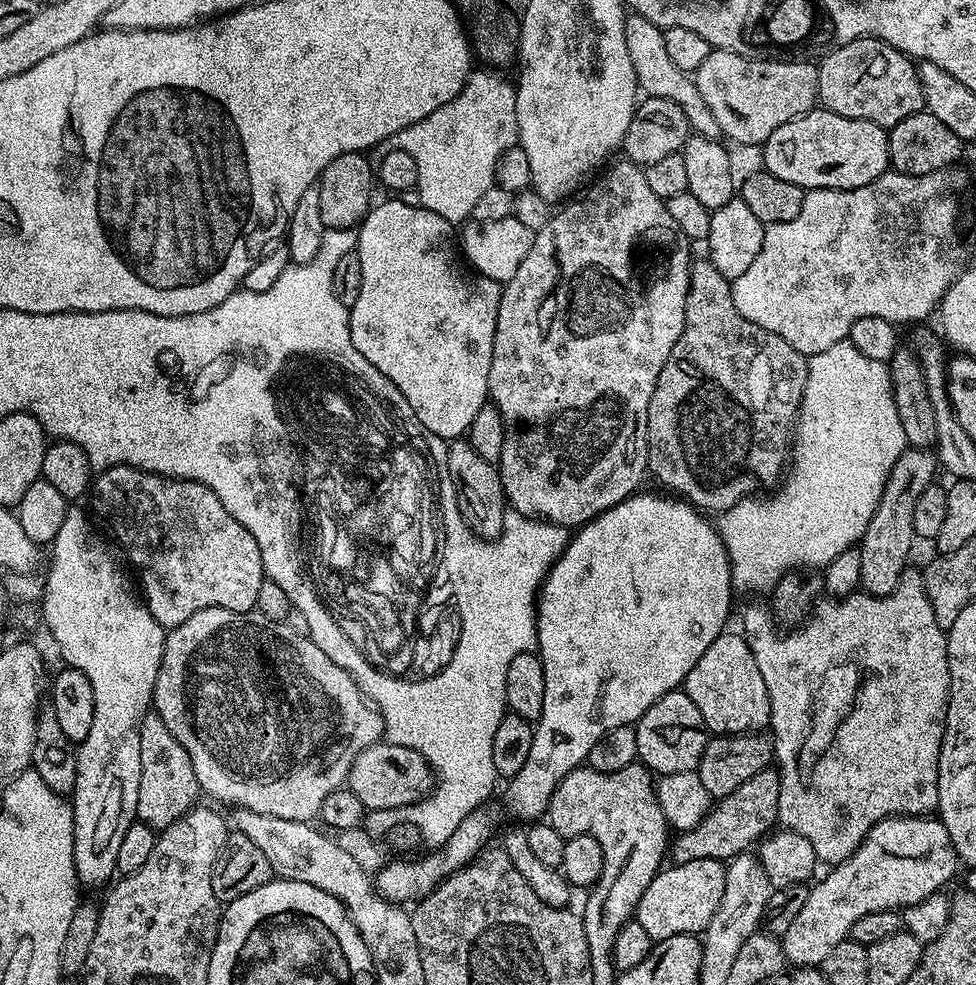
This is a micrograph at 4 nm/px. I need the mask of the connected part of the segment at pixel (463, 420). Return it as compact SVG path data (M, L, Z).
M404 198L388 199L392 200L384 200L381 204L379 201L375 206L369 208L367 216L358 225L360 237L354 244L354 251L360 256L362 290L358 290L358 302L351 304L348 313L350 338L354 342L358 354L362 354L362 358L366 358L366 362L370 362L376 367L394 385L397 392L403 394L406 402L410 402L410 406L416 415L415 423L421 424L428 436L439 436L441 440L451 442L467 433L468 427L474 422L474 414L478 414L478 410L482 410L482 406L489 399L488 379L492 365L494 330L498 322L498 306L500 305L502 284L501 281L491 280L479 274L464 276L463 270L460 269L460 260L462 264L461 253L458 251L457 245L456 248L452 245L454 226L446 218L434 214L427 206L421 206L419 203L407 204L404 201L407 199Z

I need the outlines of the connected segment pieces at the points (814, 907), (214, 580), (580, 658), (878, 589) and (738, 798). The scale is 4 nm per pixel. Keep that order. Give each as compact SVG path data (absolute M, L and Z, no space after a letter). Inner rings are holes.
M931 815L889 816L887 820L874 824L855 854L825 871L828 873L809 887L802 910L798 910L794 922L790 922L790 930L786 930L782 937L785 961L796 968L817 967L826 954L838 946L838 942L851 937L852 927L858 918L866 918L866 914L871 912L906 909L922 902L945 887L943 884L956 872L956 864L958 857L950 842L950 834L946 834L946 826L938 818Z
M126 465L101 471L94 480L96 512L128 551L127 563L140 571L142 599L161 628L177 628L186 618L204 608L225 608L235 612L255 609L258 590L266 578L258 542L236 521L205 484L196 480L173 480Z
M640 495L627 496L625 500L606 510L603 515L596 516L595 519L583 525L569 539L564 552L550 568L543 587L539 590L536 610L536 648L544 671L542 710L532 729L530 754L526 754L526 762L522 765L522 770L518 770L518 774L514 774L507 781L508 789L504 792L504 800L508 803L509 810L514 815L521 816L524 822L539 821L547 813L548 803L554 790L560 785L560 780L585 763L594 742L601 740L605 734L618 726L635 725L640 716L646 714L646 710L650 710L654 702L658 702L658 698L662 698L668 692L677 691L683 685L694 662L706 650L706 646L710 646L710 642L714 642L714 638L718 638L720 633L725 631L727 624L724 623L728 620L728 607L732 604L734 589L732 571L728 565L728 551L724 549L724 543L713 521L711 524L708 521L711 519L703 511L697 510L683 499L673 498L671 495L668 495L669 497Z
M909 447L898 458L898 462L894 462L894 470L890 470L886 478L878 510L874 510L874 518L870 518L870 526L866 526L858 545L862 558L860 588L869 596L890 595L909 567L908 555L912 552L912 540L917 539L914 505L918 503L922 490L929 488L937 479L936 472L938 473L936 453L927 448Z
M775 767L763 768L758 774L754 774L754 778L746 778L746 782L742 782L742 786L734 790L734 794L719 797L706 818L698 822L698 826L694 826L689 832L679 833L671 841L671 863L685 864L691 860L727 862L740 852L749 851L777 827L776 803L779 789L780 773Z

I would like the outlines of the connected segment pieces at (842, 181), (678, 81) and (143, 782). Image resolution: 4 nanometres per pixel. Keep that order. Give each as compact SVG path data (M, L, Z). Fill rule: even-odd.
M817 106L811 112L806 113L806 115L799 116L782 126L778 126L778 130L774 130L770 134L770 138L764 141L762 151L764 151L763 171L774 174L774 178L782 178L782 182L794 182L794 186L805 190L814 188L841 188L842 190L850 190L858 186L866 186L870 182L874 182L874 178L878 178L883 172L889 171L890 168L888 163L888 132L885 129L880 128L874 122L862 122L858 118L842 118L842 114L834 114L830 109L823 106Z
M632 14L624 21L624 41L626 50L630 54L630 66L634 68L636 75L637 89L645 97L666 98L674 102L682 110L682 114L686 114L689 129L695 135L705 136L711 140L717 139L721 135L718 122L714 114L710 114L710 108L706 106L702 94L698 94L695 79L689 73L678 70L678 66L674 66L666 50L663 31L658 26L654 26L654 22Z
M155 710L149 711L144 717L138 750L142 750L142 774L138 778L136 820L151 828L163 830L197 807L199 800L196 799L202 796L200 783L194 774L190 756L186 750L182 750L182 744L170 734L170 730L166 730Z

